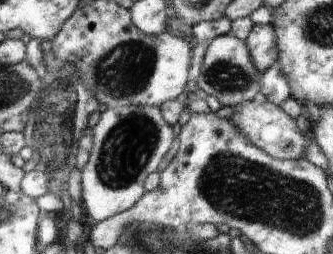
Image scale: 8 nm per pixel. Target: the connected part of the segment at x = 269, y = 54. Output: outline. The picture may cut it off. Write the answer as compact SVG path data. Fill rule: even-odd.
M273 23L254 24L245 41L251 60L259 72L264 73L279 57L276 33Z

